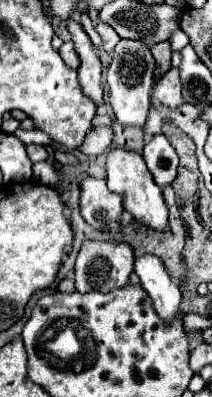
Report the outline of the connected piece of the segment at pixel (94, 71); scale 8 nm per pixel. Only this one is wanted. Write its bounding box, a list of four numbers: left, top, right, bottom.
[67,19,103,107]

